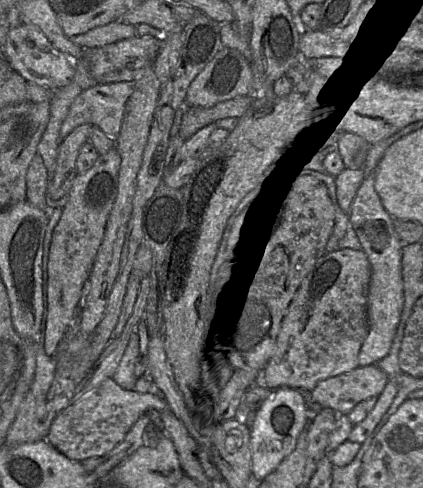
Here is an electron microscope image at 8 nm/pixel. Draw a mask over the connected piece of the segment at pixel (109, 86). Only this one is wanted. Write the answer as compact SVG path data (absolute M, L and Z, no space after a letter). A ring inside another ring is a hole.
M131 82L95 84L71 104L60 128L62 142L76 127L91 124L116 137L121 131L125 105L133 91Z

